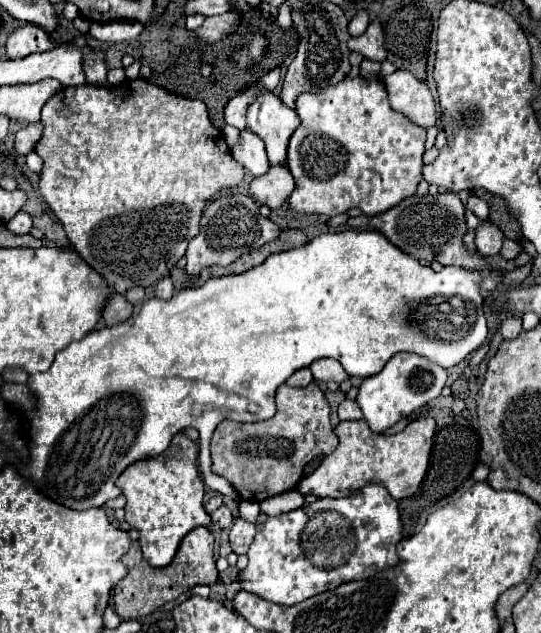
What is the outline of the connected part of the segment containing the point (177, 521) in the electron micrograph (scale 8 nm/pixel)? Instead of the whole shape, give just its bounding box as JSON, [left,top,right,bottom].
[116,431,210,567]

